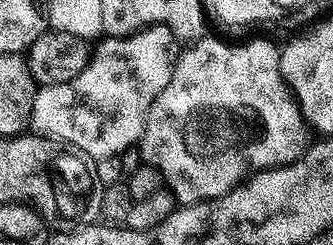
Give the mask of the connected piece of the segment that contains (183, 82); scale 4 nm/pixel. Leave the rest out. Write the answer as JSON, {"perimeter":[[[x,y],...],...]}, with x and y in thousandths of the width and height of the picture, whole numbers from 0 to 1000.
{"perimeter":[[[592,159],[529,229],[511,347],[474,380],[438,478],[432,539],[414,604],[435,669],[486,706],[502,776],[541,837],[652,812],[772,698],[853,682],[901,649],[931,596],[931,522],[889,424],[865,335],[841,294],[841,216],[832,180],[793,159],[748,176],[670,176],[661,159]]]}

